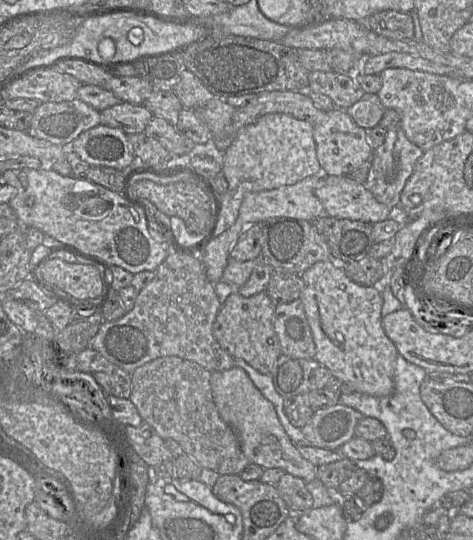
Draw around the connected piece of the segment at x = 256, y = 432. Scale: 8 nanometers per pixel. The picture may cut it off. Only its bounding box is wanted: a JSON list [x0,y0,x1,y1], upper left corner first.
[210,366,317,483]

